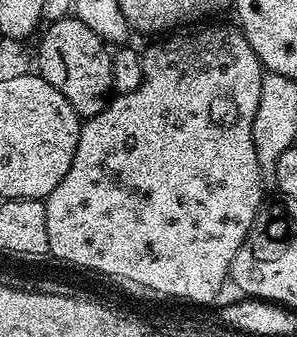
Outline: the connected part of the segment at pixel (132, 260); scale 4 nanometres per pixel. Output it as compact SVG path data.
M219 24L216 28L203 28L200 32L189 33L188 36L175 35L179 34L156 39L159 40L156 44L142 49L143 81L141 86L137 86L137 90L108 99L96 116L82 121L77 154L73 154L73 166L69 166L65 178L61 178L61 182L57 182L54 190L47 195L45 226L49 226L49 253L52 257L56 256L67 264L76 264L87 272L110 272L116 281L128 280L131 284L140 284L141 287L148 288L151 292L160 292L163 296L176 296L179 300L207 304L222 290L223 283L228 283L233 258L241 242L245 242L247 231L251 229L255 216L265 203L265 173L259 169L257 150L253 146L253 114L257 114L265 69L238 27L226 28Z

